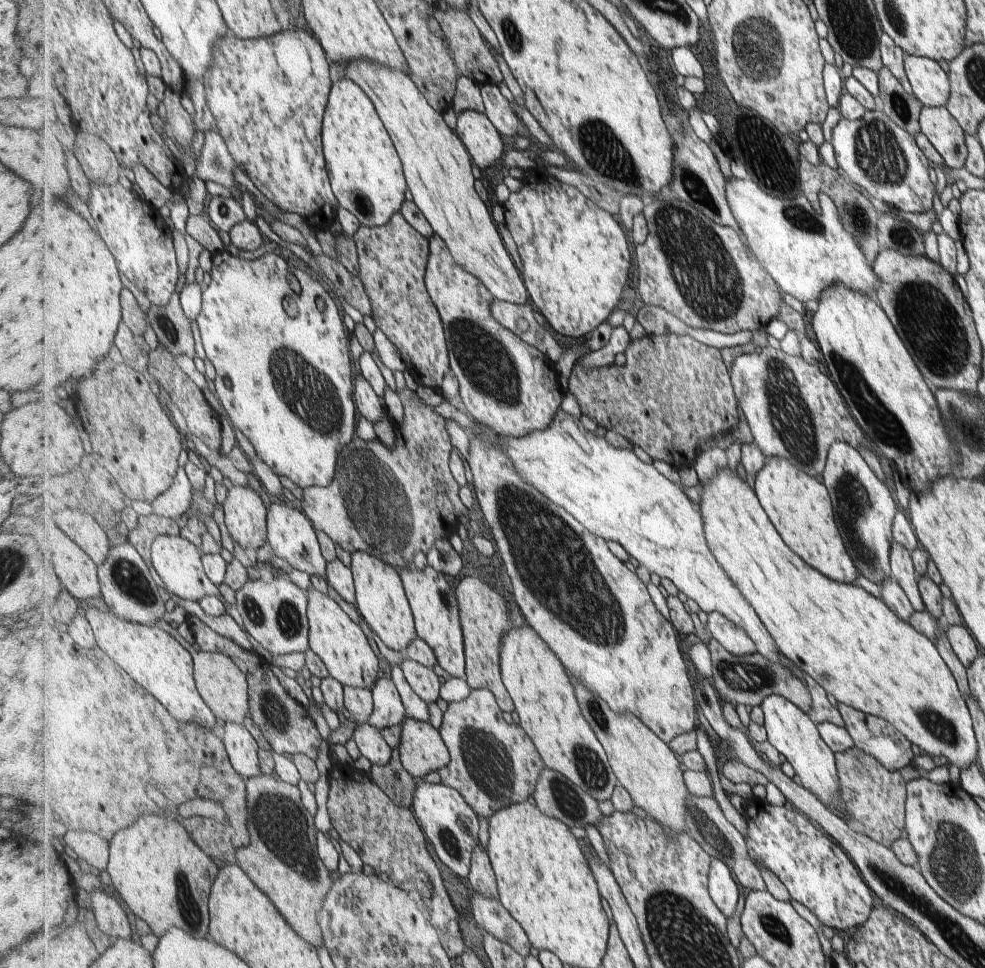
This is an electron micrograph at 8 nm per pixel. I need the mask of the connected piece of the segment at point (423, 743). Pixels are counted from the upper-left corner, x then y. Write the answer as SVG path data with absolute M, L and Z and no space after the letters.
M407 717L402 724L402 741L400 744L402 763L417 780L423 779L429 772L438 772L452 761L448 745L441 736L440 729L436 729L429 721L420 721Z

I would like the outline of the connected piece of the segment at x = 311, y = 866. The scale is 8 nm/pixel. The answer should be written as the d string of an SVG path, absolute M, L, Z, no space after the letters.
M265 774L246 779L246 787L250 814L248 829L252 841L248 847L237 851L237 864L276 904L301 938L317 948L325 947L320 912L334 880L318 854L315 820L304 805L301 789Z

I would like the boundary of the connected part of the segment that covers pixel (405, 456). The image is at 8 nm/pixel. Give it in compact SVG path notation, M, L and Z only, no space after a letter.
M408 386L397 390L397 394L404 408L404 418L399 422L402 434L397 442L399 448L383 447L377 438L365 441L356 436L340 452L335 480L326 487L303 490L304 500L298 505L317 531L326 532L349 553L363 551L375 555L401 572L402 569L414 566L417 552L428 556L438 539L462 533L460 517L469 514L469 508L459 498L459 487L462 484L457 482L450 467L454 448L445 418L422 399L418 399L416 392Z

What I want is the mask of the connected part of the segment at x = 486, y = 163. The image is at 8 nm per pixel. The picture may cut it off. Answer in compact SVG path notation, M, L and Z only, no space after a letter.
M465 111L457 116L456 133L468 147L474 163L484 170L504 157L503 138L491 119L479 111Z

